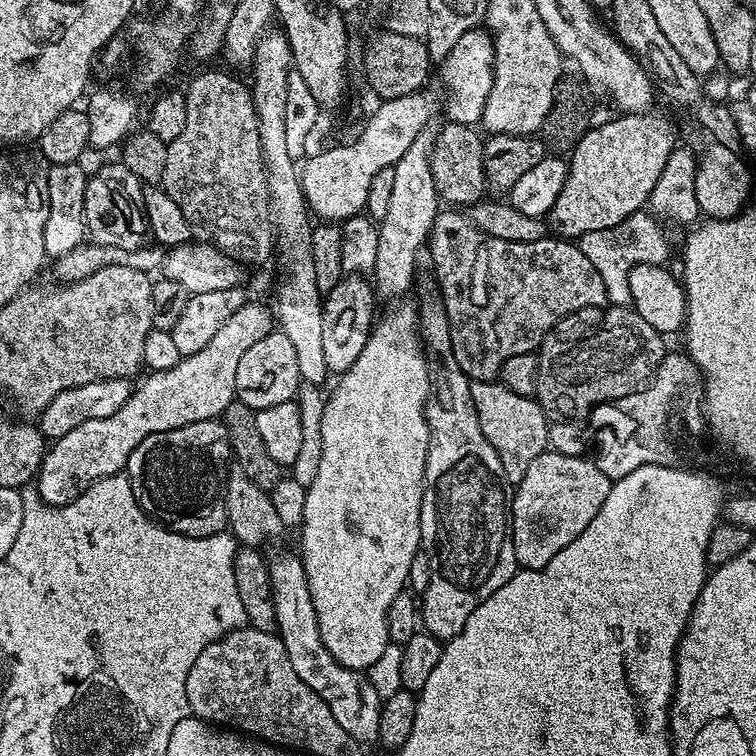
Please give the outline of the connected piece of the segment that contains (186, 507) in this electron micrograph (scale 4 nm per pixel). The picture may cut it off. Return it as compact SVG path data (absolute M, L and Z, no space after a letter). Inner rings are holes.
M219 419L179 424L174 430L150 434L138 442L128 459L127 482L134 490L134 498L140 509L156 523L184 536L211 536L225 531L228 523L224 509L224 486L230 471L231 456L228 430Z

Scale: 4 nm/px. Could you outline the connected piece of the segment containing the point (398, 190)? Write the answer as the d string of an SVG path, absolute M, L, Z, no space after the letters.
M429 126L424 128L414 142L410 142L410 150L398 158L398 162L392 165L394 170L394 186L390 193L390 207L386 210L386 218L378 227L378 258L374 262L371 275L374 279L374 291L381 301L395 301L399 292L404 292L412 284L412 278L416 274L416 255L421 255L422 249L428 243L428 235L432 233L434 218L442 210L442 201L436 183L434 174L430 170L430 158L432 157L432 147L436 141L437 129Z

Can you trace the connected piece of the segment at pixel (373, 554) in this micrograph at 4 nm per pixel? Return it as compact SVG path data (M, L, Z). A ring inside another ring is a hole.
M397 303L393 312L388 312L375 321L366 346L362 346L362 354L358 354L354 366L339 377L340 380L326 396L326 407L322 414L322 462L318 466L318 474L314 474L314 482L306 487L306 510L302 510L302 522L298 529L300 549L298 555L304 561L306 582L310 586L310 598L314 602L314 614L318 614L318 630L326 650L334 654L334 658L344 668L367 670L386 650L390 642L386 630L386 610L390 610L390 602L398 593L405 591L408 575L412 572L412 559L416 551L421 551L420 515L422 514L422 494L424 493L424 471L426 470L426 454L428 453L428 423L424 417L424 407L428 401L428 393L432 391L432 380L428 377L428 357L418 343L418 308L412 304Z

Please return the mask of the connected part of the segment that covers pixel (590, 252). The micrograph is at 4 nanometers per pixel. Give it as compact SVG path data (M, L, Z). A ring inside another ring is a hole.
M640 209L617 228L604 231L590 231L577 239L577 244L586 258L590 258L598 274L602 275L602 284L606 288L608 304L613 307L629 307L632 302L629 286L629 270L635 264L667 263L668 244L659 226L661 224L647 209Z

